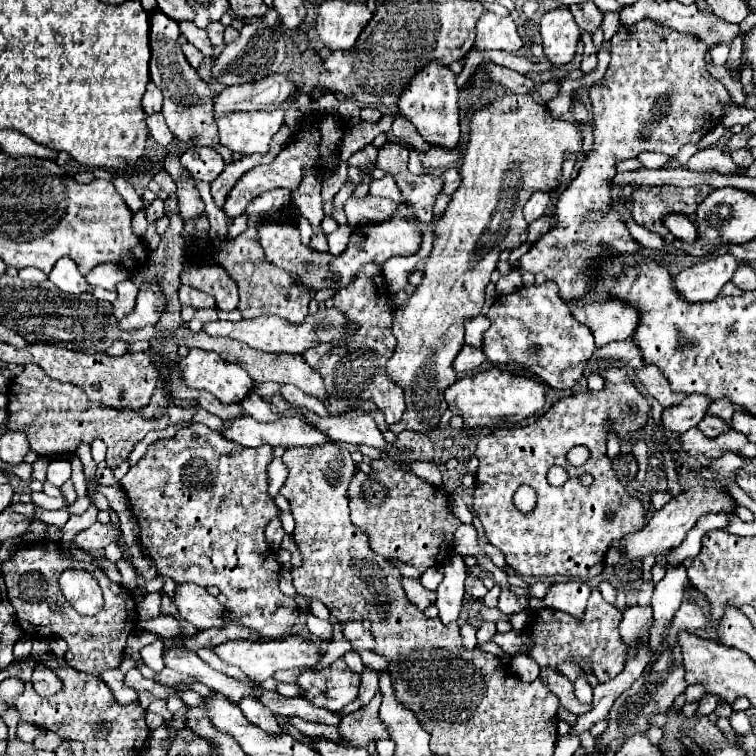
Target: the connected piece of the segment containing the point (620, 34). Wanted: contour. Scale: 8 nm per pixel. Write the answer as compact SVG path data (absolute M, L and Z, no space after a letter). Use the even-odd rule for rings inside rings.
M638 22L638 26L620 26L620 30L612 38L610 46L610 64L602 84L590 86L592 100L592 116L594 116L594 148L584 154L584 164L572 184L558 196L552 216L554 222L546 234L542 234L522 258L520 270L526 272L542 272L548 280L554 280L560 286L560 298L580 300L588 294L590 282L600 276L594 274L594 266L598 262L638 254L642 246L630 236L626 222L622 216L612 210L612 180L616 176L616 164L628 158L636 158L640 152L662 152L668 156L676 156L684 144L698 144L702 136L706 136L714 126L720 124L720 118L729 107L735 106L725 86L706 70L704 64L704 48L706 44L690 34L678 34L668 26L654 26L654 22ZM588 212L600 212L600 220L590 220Z

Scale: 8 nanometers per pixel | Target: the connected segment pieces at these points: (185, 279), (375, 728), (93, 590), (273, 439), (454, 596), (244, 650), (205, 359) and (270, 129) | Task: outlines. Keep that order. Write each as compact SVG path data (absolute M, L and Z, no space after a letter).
M186 266L180 272L180 282L214 296L218 310L234 310L238 306L238 286L222 266Z
M378 694L360 710L346 714L338 726L342 740L348 742L350 746L366 746L368 742L378 742L382 738L388 738L386 726L382 726L382 720L378 716L382 702L382 694Z
M82 568L64 570L60 576L60 590L78 614L94 616L102 610L102 590L98 582Z
M252 416L226 420L220 434L246 448L258 448L262 444L294 448L294 446L318 446L326 444L328 436L314 430L300 418L280 418L276 422L258 422Z
M454 556L446 560L444 564L446 576L440 582L436 590L436 606L440 610L440 620L444 624L452 624L458 620L462 600L464 600L464 578L466 578L466 566L460 556Z
M286 636L282 640L270 640L270 642L266 642L266 640L260 640L260 642L234 640L234 642L224 642L224 644L216 646L214 652L224 662L240 666L242 672L246 672L254 682L264 682L264 680L272 678L272 674L276 670L282 670L282 668L290 668L290 670L314 668L322 660L322 650L316 648L314 642L310 642L310 640L302 638L302 636Z
M192 348L186 358L180 358L180 368L188 388L208 390L222 404L240 404L254 386L244 368L200 348Z
M252 110L234 112L216 118L220 130L220 144L232 152L266 154L272 136L280 130L284 110Z

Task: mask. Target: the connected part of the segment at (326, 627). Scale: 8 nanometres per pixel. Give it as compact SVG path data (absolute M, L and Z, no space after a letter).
M312 612L306 614L306 626L308 626L308 630L310 630L314 636L322 638L322 640L332 640L332 630L334 630L332 624L334 624L332 618L330 618L330 620L320 620L320 618L316 618Z

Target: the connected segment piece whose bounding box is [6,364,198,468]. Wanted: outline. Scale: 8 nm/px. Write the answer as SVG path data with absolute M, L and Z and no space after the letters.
M26 364L24 372L16 376L8 386L6 426L10 430L26 430L30 450L34 450L38 456L72 454L80 444L92 444L98 438L108 446L106 464L114 468L130 456L132 448L148 434L148 430L190 422L196 408L198 406L194 408L170 406L160 418L144 418L138 412L130 412L130 410L116 412L114 408L98 406L90 402L80 386L52 380L44 374L44 370L38 364Z

